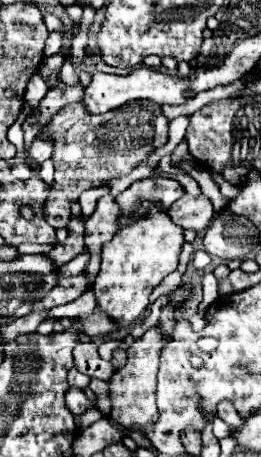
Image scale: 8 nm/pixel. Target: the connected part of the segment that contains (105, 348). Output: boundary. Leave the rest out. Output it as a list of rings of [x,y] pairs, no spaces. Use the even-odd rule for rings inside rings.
[[[108,339],[107,341],[103,342],[98,349],[100,357],[106,361],[110,361],[112,359],[113,351],[118,348],[118,342],[121,341],[122,340]]]

